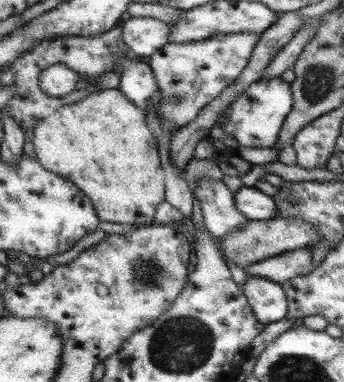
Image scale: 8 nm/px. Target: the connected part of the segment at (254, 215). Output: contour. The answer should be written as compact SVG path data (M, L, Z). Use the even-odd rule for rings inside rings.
M241 186L232 193L234 206L248 220L266 220L278 217L274 199L269 195L258 191L256 187Z

